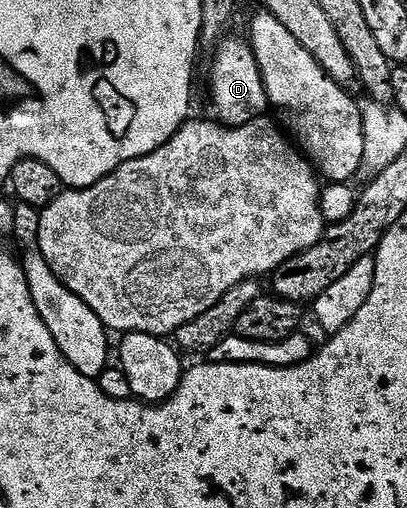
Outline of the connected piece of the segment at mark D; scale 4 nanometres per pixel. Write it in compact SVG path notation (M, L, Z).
M244 36L232 37L217 46L212 54L213 66L209 69L209 89L213 92L213 105L218 113L216 116L230 127L246 125L254 117L265 117L270 108L269 96L263 75L259 71L259 63L253 54L253 46Z

